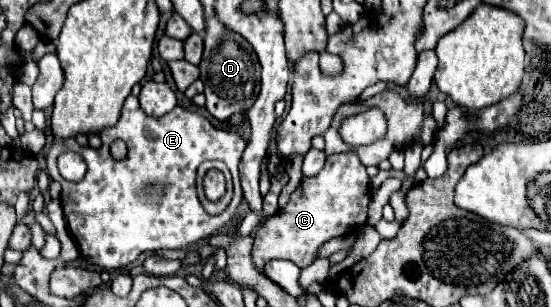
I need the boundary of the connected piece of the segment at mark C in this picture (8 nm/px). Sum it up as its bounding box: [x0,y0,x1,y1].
[252,150,370,274]

